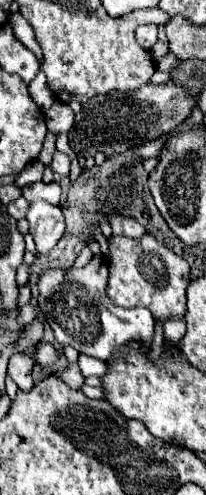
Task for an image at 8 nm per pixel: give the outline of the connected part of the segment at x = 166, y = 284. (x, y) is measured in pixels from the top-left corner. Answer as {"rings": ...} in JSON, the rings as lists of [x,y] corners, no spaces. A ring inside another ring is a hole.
{"rings":[[[152,234],[140,240],[114,236],[110,240],[110,282],[108,296],[122,308],[146,306],[156,320],[166,322],[170,316],[186,314],[186,288],[190,284],[188,262],[160,244]]]}

